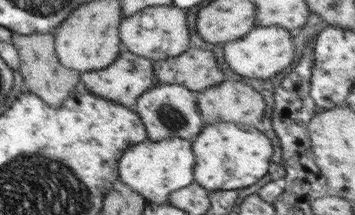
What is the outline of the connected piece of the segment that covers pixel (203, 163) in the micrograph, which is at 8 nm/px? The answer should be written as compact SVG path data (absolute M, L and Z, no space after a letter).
M220 121L204 126L202 133L192 143L192 153L196 157L193 179L208 192L214 192L244 189L254 185L266 175L274 150L272 141L256 129L234 125L232 121Z

